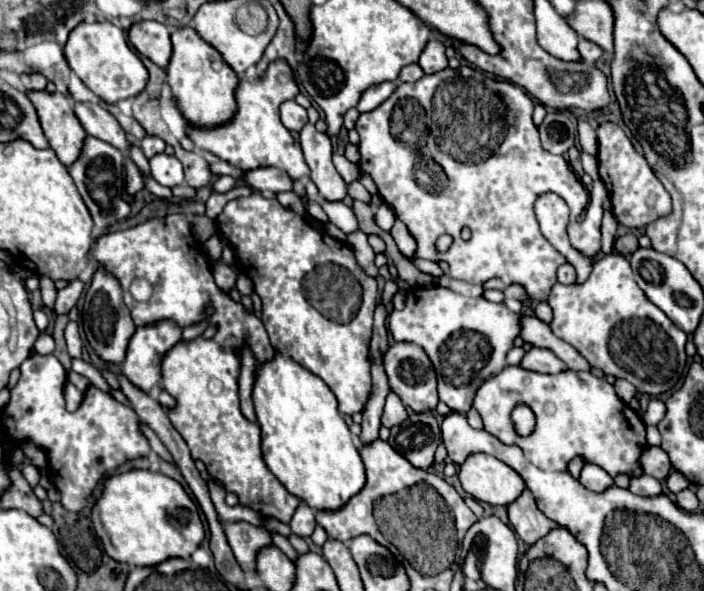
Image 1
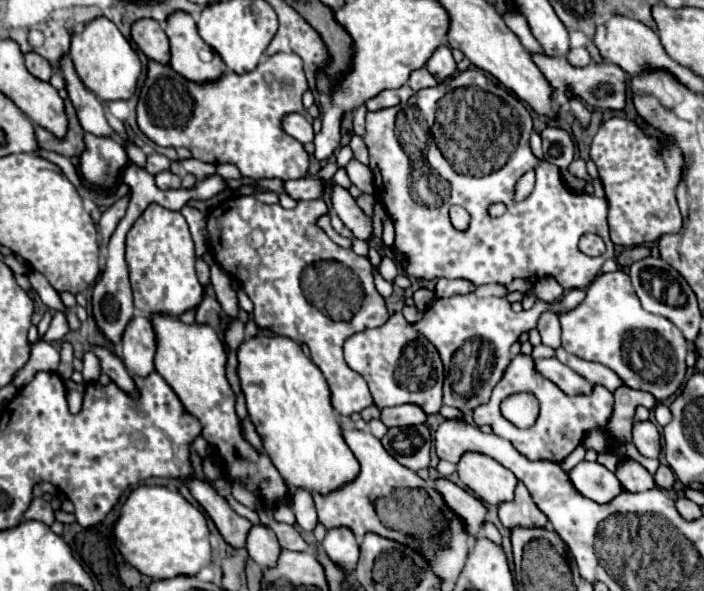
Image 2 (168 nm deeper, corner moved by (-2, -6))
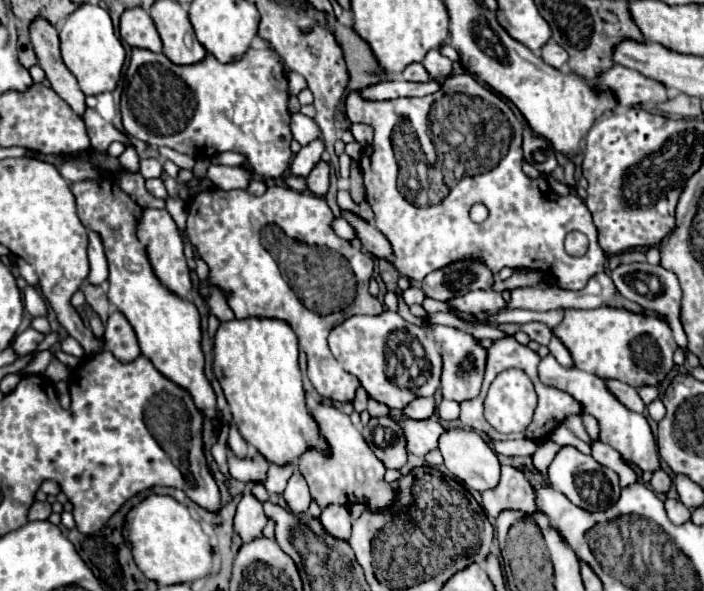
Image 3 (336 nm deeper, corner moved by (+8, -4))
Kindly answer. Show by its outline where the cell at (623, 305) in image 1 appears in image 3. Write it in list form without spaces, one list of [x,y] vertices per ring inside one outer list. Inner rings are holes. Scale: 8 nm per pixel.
[[[600,306],[594,310],[564,310],[564,320],[552,328],[554,336],[568,348],[574,364],[600,378],[616,378],[628,386],[658,386],[672,370],[676,342],[670,326],[656,316],[630,312],[626,308]]]

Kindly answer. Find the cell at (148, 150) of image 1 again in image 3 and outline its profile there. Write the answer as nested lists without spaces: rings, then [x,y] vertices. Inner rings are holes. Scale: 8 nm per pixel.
[[[146,158],[140,160],[140,174],[144,178],[158,178],[162,174],[162,164],[156,158]]]

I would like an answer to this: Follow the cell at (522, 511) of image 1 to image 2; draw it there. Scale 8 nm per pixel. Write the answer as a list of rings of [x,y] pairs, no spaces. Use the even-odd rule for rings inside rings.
[[[518,482],[516,492],[514,492],[514,500],[512,502],[502,502],[498,506],[498,518],[506,528],[516,528],[516,526],[546,526],[548,518],[544,516],[544,512],[534,504],[534,500],[530,498],[526,486],[522,482]]]

